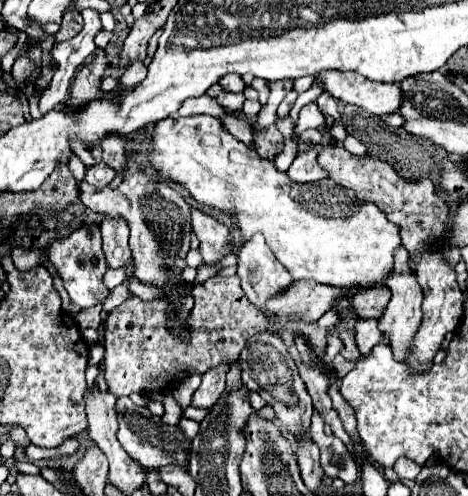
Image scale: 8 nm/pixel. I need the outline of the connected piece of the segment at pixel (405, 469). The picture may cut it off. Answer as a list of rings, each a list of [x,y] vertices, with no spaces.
[[[400,459],[396,465],[394,465],[394,471],[400,479],[415,480],[418,471],[420,471],[420,465],[416,465],[414,461],[408,461],[408,459]]]

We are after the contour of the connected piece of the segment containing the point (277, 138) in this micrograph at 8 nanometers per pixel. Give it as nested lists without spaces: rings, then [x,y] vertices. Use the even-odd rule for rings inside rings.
[[[268,127],[266,131],[254,135],[254,143],[256,143],[256,153],[262,159],[274,159],[284,145],[284,137],[276,127]]]

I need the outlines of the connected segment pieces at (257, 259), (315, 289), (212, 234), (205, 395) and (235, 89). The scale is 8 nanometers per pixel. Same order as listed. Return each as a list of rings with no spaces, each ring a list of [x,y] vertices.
[[[256,233],[244,243],[238,256],[236,274],[242,281],[242,291],[258,307],[292,283],[290,273],[274,253],[270,253],[262,233]]]
[[[294,281],[282,297],[274,297],[274,301],[266,301],[266,307],[272,313],[278,313],[282,321],[290,321],[290,317],[298,317],[298,321],[318,321],[334,303],[336,297],[348,293],[348,289],[338,289],[314,281]]]
[[[192,207],[192,231],[200,239],[200,253],[206,263],[216,263],[230,251],[228,227],[214,215]]]
[[[218,365],[202,375],[202,385],[196,389],[192,397],[192,407],[210,409],[214,405],[214,401],[220,397],[222,389],[226,387],[224,385],[226,371],[228,371],[228,365]]]
[[[224,75],[222,77],[222,81],[218,81],[226,91],[232,91],[232,93],[242,93],[244,91],[244,87],[246,87],[246,83],[244,83],[244,79],[240,77],[240,75]]]

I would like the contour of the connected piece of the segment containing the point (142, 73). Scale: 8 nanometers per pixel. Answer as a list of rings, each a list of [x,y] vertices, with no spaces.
[[[134,61],[134,65],[126,65],[126,73],[122,73],[122,87],[132,87],[146,77],[146,65],[142,61]]]

